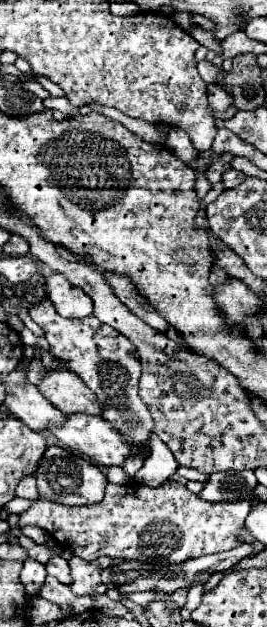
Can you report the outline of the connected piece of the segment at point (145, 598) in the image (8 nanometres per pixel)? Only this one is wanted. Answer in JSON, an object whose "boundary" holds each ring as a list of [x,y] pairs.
{"boundary":[[[151,591],[151,593],[131,593],[131,595],[125,595],[125,597],[127,597],[127,599],[131,599],[133,603],[137,603],[137,605],[141,605],[141,607],[147,607],[151,601],[157,601],[157,599],[167,599],[169,595]]]}

